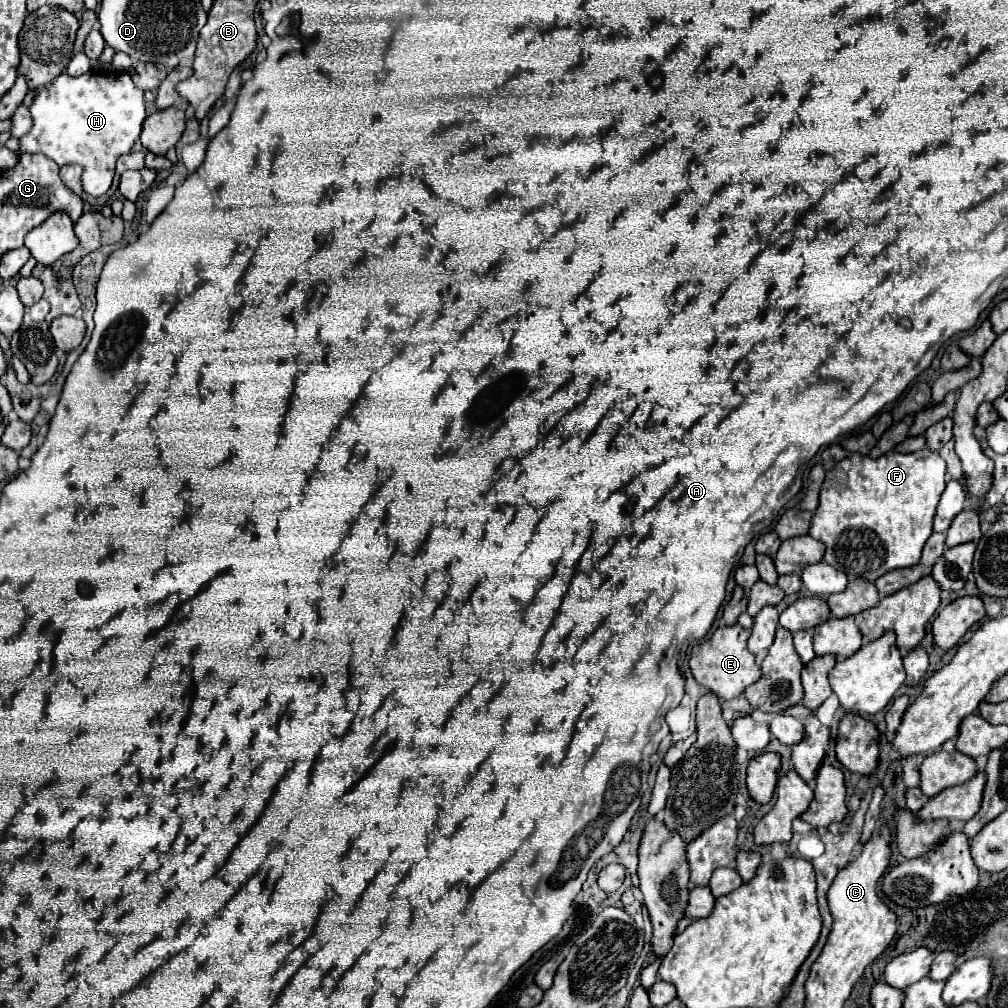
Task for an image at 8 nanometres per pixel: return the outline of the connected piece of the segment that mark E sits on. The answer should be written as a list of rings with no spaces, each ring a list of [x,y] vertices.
[[[734,624],[734,626],[718,628],[712,634],[712,638],[696,644],[690,652],[690,662],[688,662],[690,672],[696,678],[696,682],[724,700],[732,700],[740,696],[746,690],[746,686],[754,684],[762,676],[760,666],[754,660],[754,654],[746,650],[748,638],[750,638],[750,630],[742,628],[740,624]]]

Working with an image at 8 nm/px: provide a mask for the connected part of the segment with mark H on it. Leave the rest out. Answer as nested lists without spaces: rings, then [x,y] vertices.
[[[102,70],[102,72],[86,72],[76,78],[70,74],[60,74],[52,84],[38,90],[34,104],[30,106],[30,114],[34,126],[24,138],[20,138],[20,150],[32,154],[44,154],[52,158],[58,166],[64,164],[84,166],[84,174],[82,174],[84,190],[92,196],[102,196],[112,184],[116,160],[122,154],[128,154],[140,136],[142,122],[146,118],[144,92],[132,84],[128,72]]]

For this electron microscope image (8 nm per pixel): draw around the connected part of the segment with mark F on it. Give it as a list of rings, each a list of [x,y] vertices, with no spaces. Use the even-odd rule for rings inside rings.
[[[926,448],[912,454],[900,454],[890,450],[876,460],[864,454],[850,454],[826,472],[820,488],[820,504],[812,518],[810,536],[824,542],[824,560],[840,568],[848,578],[864,578],[874,582],[890,570],[908,568],[920,560],[920,552],[928,536],[932,534],[936,504],[946,486],[946,462],[940,458],[940,454]]]

